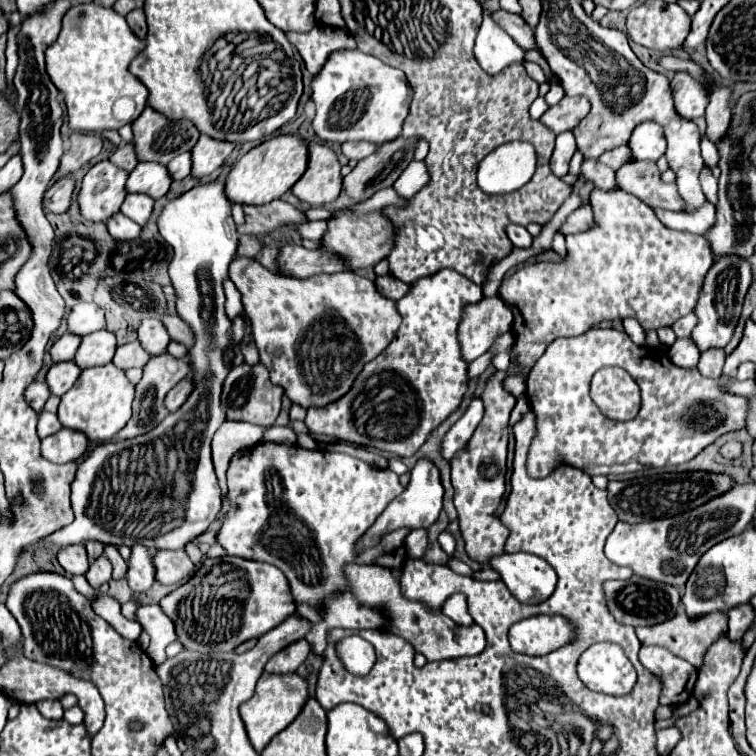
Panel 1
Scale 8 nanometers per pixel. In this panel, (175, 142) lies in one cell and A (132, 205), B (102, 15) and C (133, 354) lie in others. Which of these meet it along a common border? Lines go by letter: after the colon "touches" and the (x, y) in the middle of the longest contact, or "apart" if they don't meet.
A: apart
B: touches (139, 115)
C: apart

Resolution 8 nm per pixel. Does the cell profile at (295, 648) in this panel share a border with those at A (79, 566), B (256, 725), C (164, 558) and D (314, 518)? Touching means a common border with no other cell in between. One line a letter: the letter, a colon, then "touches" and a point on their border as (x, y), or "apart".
A: apart
B: touches (278, 672)
C: apart
D: touches (307, 642)

